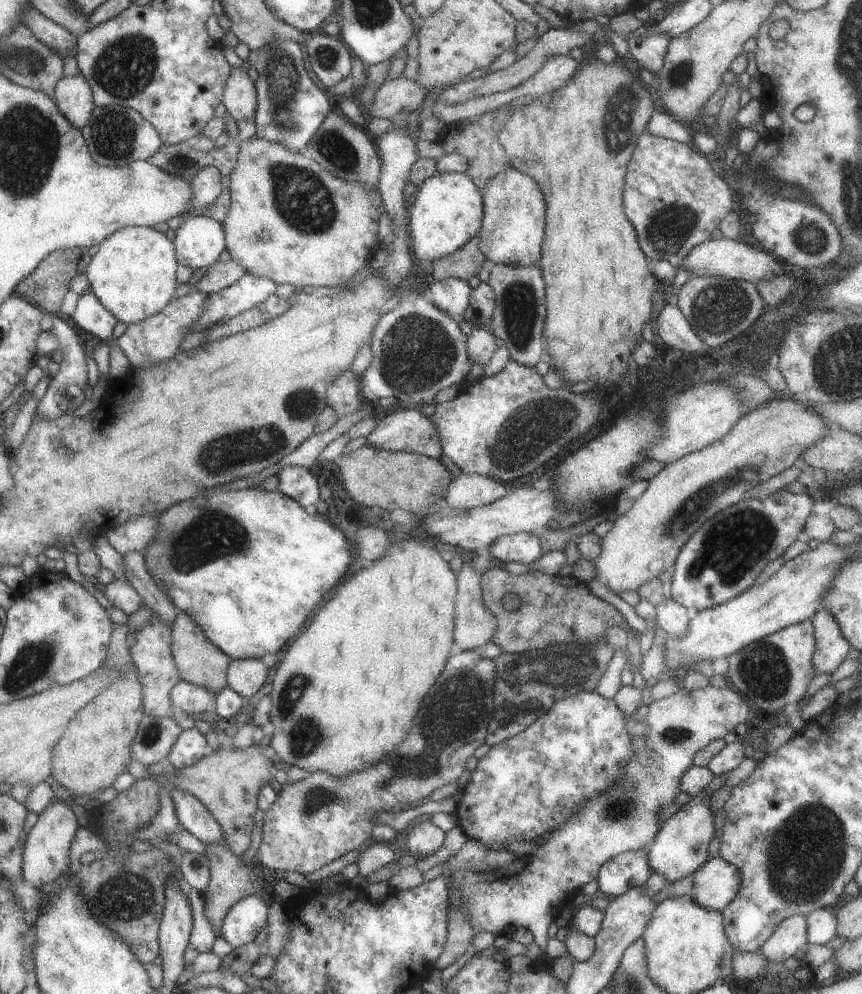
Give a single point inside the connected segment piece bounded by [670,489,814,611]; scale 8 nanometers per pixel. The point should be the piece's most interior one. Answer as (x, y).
(723, 558)

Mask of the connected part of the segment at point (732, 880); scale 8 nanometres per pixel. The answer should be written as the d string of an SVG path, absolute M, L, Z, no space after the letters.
M719 856L710 857L693 874L689 897L706 910L721 911L732 902L742 884L738 868Z

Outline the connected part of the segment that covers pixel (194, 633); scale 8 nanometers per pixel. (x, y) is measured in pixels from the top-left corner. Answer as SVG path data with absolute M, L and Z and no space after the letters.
M177 612L171 628L171 652L181 681L204 688L218 695L227 688L227 669L230 656L211 644L200 628L185 614Z

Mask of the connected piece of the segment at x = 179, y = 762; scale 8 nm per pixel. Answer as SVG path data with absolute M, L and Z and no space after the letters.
M194 727L184 730L176 738L166 760L174 767L186 767L201 760L208 751L209 745L205 735Z

